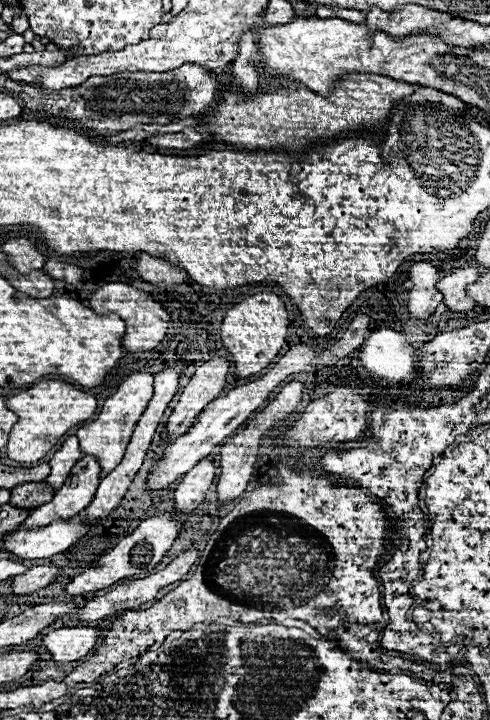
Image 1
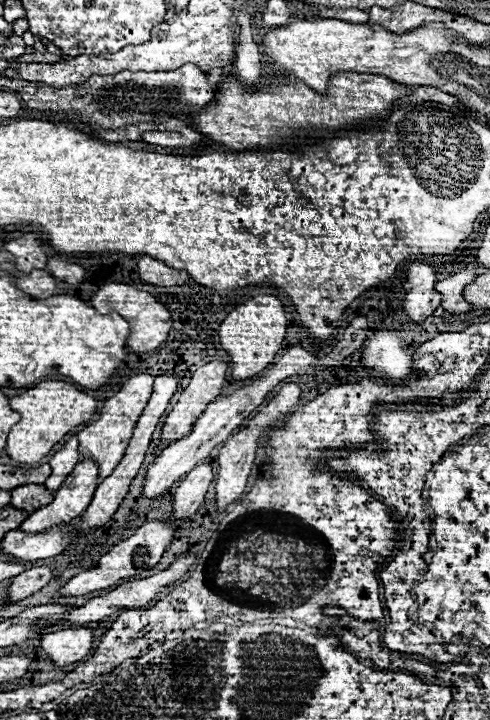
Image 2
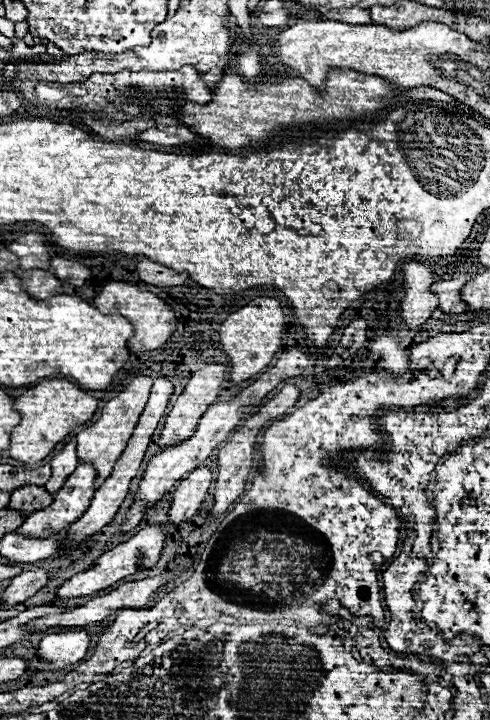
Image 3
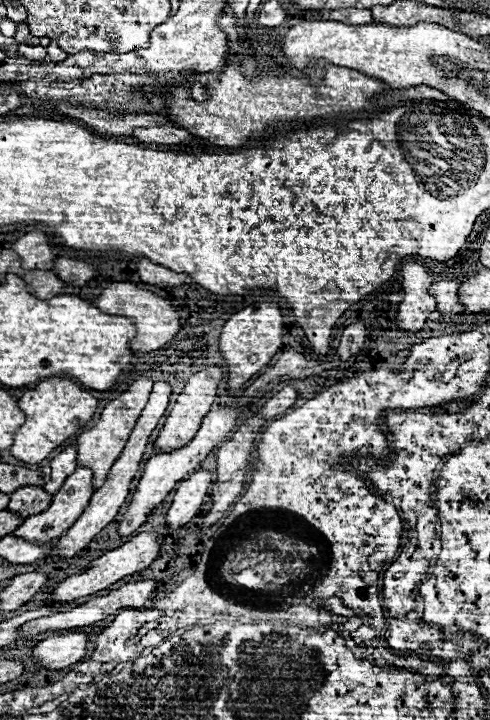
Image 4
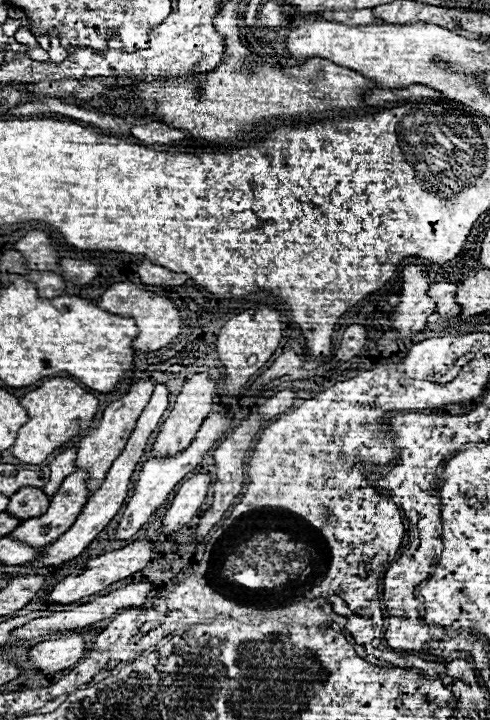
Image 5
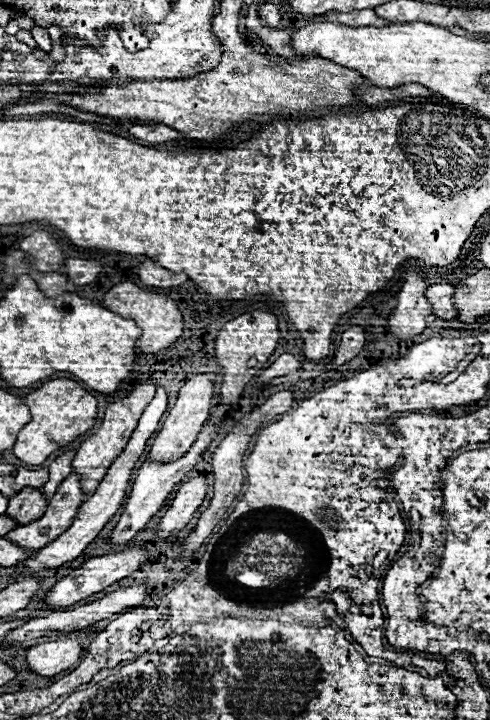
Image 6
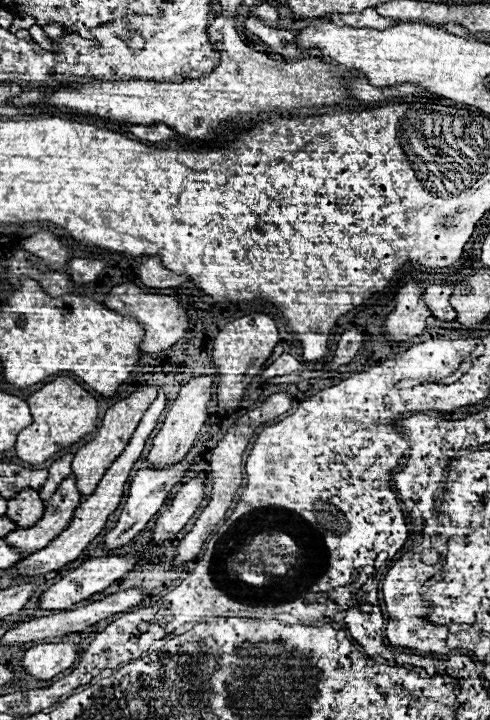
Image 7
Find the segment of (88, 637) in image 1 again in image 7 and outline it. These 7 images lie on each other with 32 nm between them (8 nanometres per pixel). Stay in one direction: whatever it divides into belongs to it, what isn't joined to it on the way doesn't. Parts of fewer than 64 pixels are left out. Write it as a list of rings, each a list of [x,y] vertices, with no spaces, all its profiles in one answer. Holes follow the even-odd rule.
[[[50,642],[36,644],[24,654],[24,668],[38,680],[50,680],[62,670],[70,668],[78,658],[80,646],[74,642]]]

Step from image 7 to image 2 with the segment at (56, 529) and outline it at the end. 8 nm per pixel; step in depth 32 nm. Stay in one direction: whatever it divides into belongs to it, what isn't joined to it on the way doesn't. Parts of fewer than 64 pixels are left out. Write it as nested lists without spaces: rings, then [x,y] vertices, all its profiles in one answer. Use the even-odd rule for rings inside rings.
[[[80,460],[72,474],[66,478],[60,490],[56,490],[54,500],[38,510],[34,510],[24,522],[22,532],[42,532],[50,524],[62,524],[62,520],[74,520],[80,516],[98,488],[98,466],[92,460]]]

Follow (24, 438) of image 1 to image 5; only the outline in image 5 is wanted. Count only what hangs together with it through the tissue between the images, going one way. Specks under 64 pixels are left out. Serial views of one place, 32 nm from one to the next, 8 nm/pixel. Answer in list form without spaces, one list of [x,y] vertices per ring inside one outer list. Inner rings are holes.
[[[52,377],[42,382],[40,388],[24,394],[20,404],[28,412],[28,422],[18,430],[12,454],[26,464],[42,464],[50,452],[86,430],[98,408],[98,400],[92,394],[84,392],[70,378],[62,377]]]

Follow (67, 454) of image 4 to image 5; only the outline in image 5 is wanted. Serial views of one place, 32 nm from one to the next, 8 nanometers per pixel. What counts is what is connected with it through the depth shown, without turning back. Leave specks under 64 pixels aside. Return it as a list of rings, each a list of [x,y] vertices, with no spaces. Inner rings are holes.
[[[68,448],[66,452],[58,454],[58,456],[50,462],[50,470],[52,470],[52,474],[50,474],[50,482],[42,488],[48,496],[52,496],[52,494],[60,488],[62,480],[64,480],[70,472],[76,470],[74,460],[76,460],[76,450],[74,450],[74,448]]]

